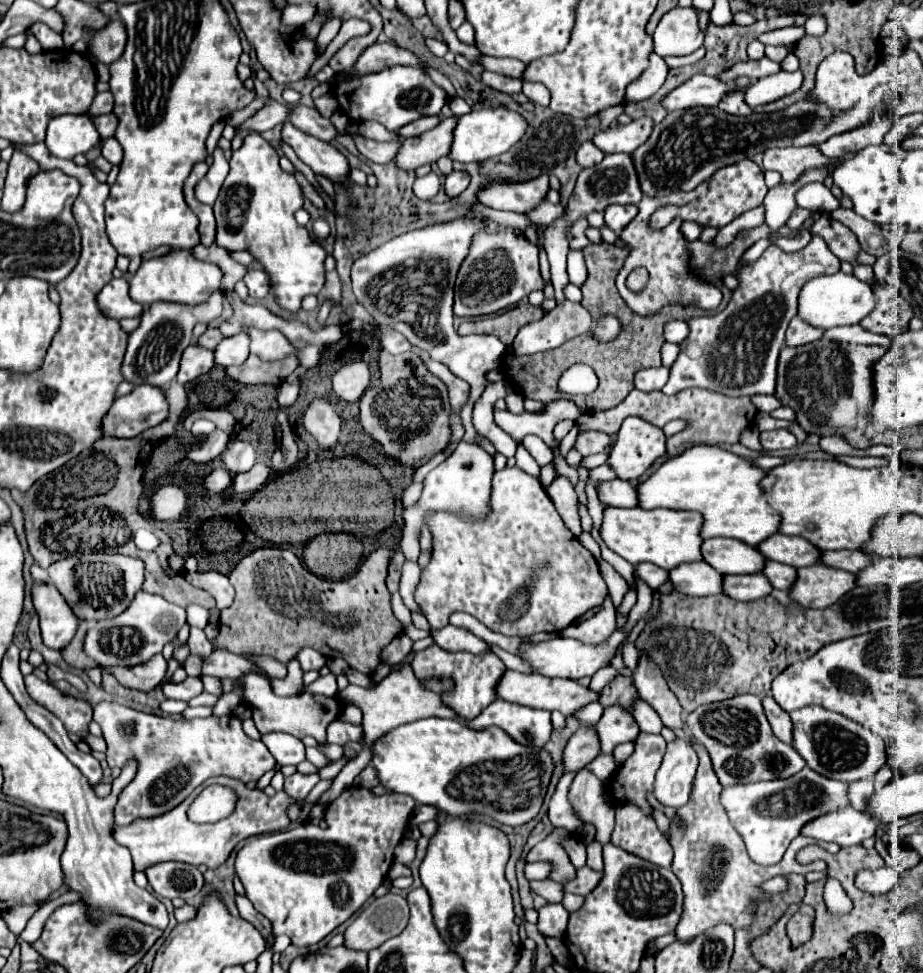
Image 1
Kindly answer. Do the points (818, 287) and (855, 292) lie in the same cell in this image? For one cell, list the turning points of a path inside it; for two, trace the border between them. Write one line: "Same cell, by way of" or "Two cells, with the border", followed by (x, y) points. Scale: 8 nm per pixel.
Same cell, by way of (837, 290)

